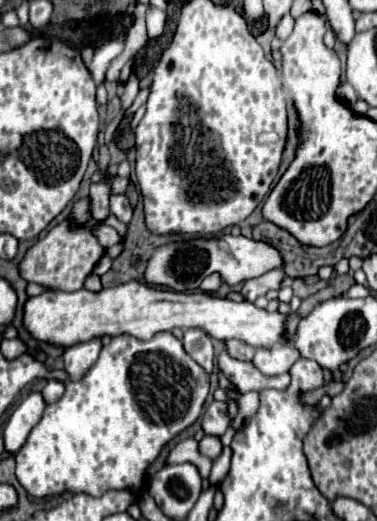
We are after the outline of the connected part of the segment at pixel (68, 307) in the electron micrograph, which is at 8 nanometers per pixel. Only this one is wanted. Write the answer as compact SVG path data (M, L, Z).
M137 280L125 282L115 288L103 288L99 292L77 290L61 292L49 290L41 296L33 296L25 304L25 328L43 342L57 346L73 346L101 336L131 334L139 340L149 340L157 332L177 328L201 328L209 336L227 342L231 338L245 342L253 348L271 348L277 342L285 342L285 320L281 312L267 312L253 302L233 302L207 292L173 292L141 284Z

